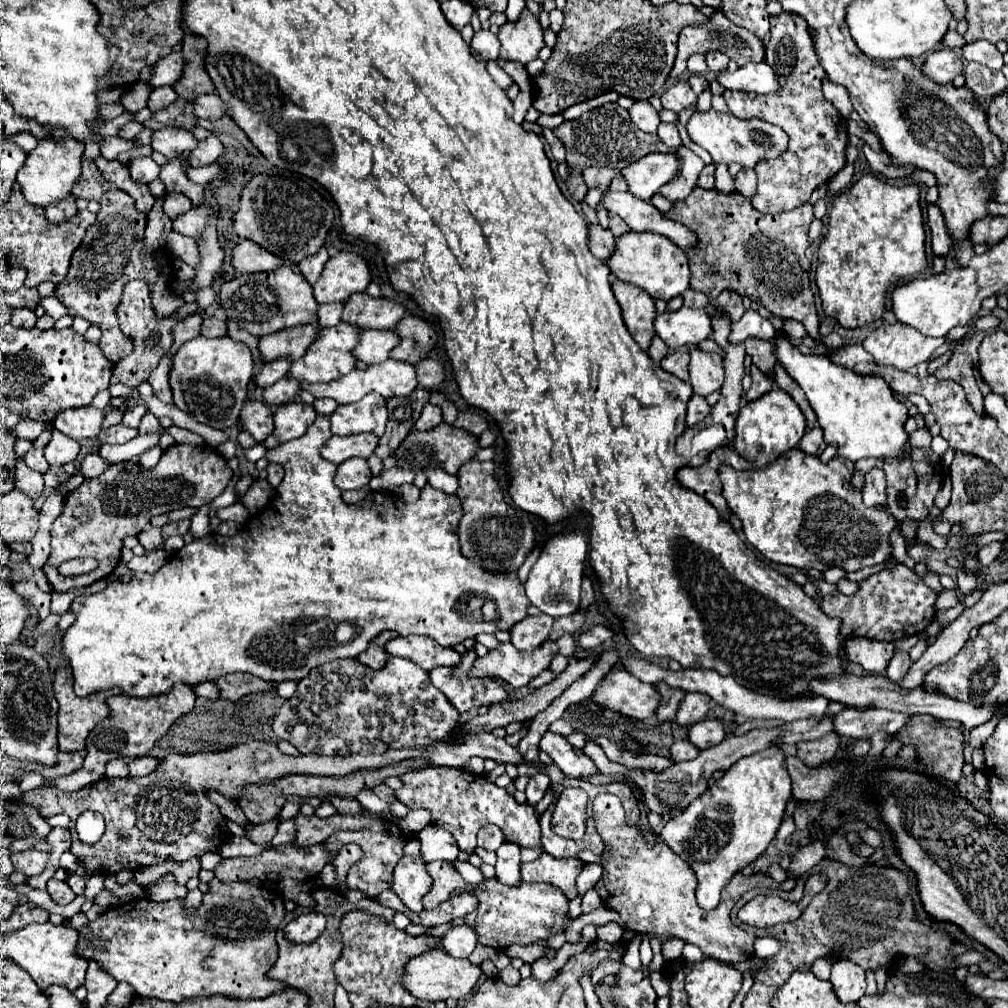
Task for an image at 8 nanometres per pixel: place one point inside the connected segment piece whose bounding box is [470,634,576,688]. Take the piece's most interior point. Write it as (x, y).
(516, 667)

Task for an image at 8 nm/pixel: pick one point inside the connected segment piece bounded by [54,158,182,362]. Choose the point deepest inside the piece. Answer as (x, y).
(109, 257)

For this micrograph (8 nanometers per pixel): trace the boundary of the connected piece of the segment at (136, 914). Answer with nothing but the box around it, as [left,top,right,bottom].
[78,880,290,1002]

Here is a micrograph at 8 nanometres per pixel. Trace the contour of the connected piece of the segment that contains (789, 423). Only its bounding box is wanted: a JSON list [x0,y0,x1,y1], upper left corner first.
[736,388,806,466]

